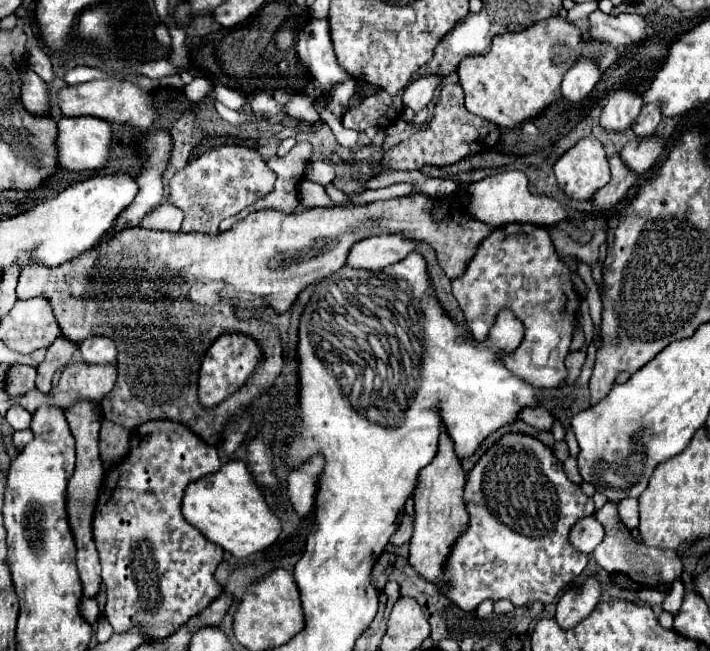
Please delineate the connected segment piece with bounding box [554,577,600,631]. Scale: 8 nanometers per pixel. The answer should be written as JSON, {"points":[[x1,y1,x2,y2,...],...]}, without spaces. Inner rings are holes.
{"points":[[588,577,580,589,568,589,556,603,556,623,560,629,572,629,580,619,588,617,600,601,600,583,596,577]]}

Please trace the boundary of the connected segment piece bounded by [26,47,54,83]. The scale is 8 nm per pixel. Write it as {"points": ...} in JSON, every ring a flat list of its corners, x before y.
{"points":[[32,47,28,51,28,57,26,57,28,63,34,65,34,71,46,81,50,83,54,79,54,71,52,71,52,63,50,63,50,57,40,49,40,47]]}

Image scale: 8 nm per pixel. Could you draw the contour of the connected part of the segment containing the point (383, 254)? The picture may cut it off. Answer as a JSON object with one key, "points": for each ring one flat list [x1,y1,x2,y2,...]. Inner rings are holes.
{"points":[[376,235,352,247,352,255,348,255,348,265,356,269,384,269,402,261,414,249,416,241,406,239,404,235]]}

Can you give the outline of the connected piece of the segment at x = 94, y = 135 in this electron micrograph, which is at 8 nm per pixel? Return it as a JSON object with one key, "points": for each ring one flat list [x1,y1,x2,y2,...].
{"points":[[64,117,58,123,58,161,62,169,68,171,86,171,86,169,100,169,110,157,112,149,112,127,104,119,96,117]]}

